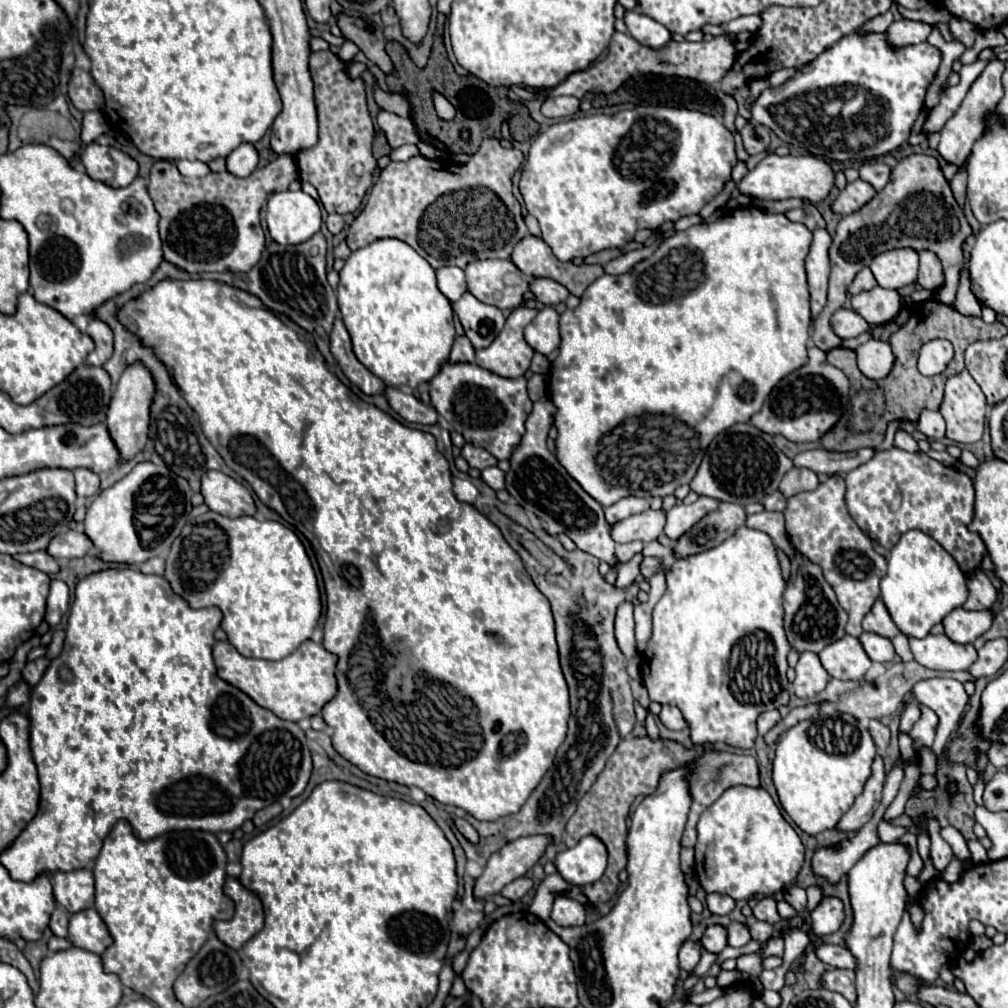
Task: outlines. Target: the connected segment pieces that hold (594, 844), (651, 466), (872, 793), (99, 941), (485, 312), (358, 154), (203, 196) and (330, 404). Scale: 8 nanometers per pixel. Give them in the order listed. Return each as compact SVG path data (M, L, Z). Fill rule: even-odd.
M588 835L578 841L572 849L564 849L556 855L556 871L570 885L588 885L602 877L606 869L606 847L594 835Z
M754 205L734 209L714 223L692 225L666 239L654 255L640 261L624 275L602 275L580 297L580 305L560 315L560 347L550 373L550 397L558 407L554 425L558 429L556 457L560 465L574 477L582 489L604 507L620 501L622 497L666 497L682 483L690 483L700 465L702 453L708 443L726 427L734 423L748 423L754 413L762 409L764 399L772 387L806 363L806 343L810 339L810 293L806 283L804 259L810 251L812 233L802 223L792 223L784 215L766 213Z
M876 755L874 763L872 763L872 775L868 777L868 781L864 785L864 791L858 795L858 799L850 807L850 811L844 813L844 817L838 823L838 829L842 829L842 831L856 831L864 823L870 821L870 817L874 815L874 811L880 805L884 779L886 779L884 759L882 759L882 755Z
M86 909L70 915L68 939L74 943L74 947L82 947L96 955L102 955L104 949L112 943L106 925L102 923L96 909Z
M468 291L454 303L454 313L458 315L474 349L488 347L504 327L502 311L498 307L478 301Z
M328 49L310 55L310 75L314 79L314 103L318 111L318 143L296 155L300 179L312 183L328 213L354 213L366 191L374 185L372 173L376 159L372 155L374 125L368 115L366 91L362 79L350 79L346 65Z
M156 161L152 165L150 177L148 177L148 195L154 201L154 207L160 215L158 229L162 235L162 253L164 259L170 261L172 265L188 271L188 273L202 273L202 271L236 271L244 273L250 271L262 251L264 251L264 229L260 225L260 211L268 199L268 191L258 175L254 171L248 177L236 177L230 175L230 171L222 173L208 173L202 179L190 179L184 177L178 169L176 163L172 161Z
M162 279L156 287L142 291L136 299L130 299L118 313L116 313L118 321L130 331L134 333L142 345L150 347L154 351L154 355L158 355L158 359L164 363L166 371L170 371L170 379L174 379L174 385L178 387L178 391L182 393L182 397L186 399L186 403L190 403L190 407L198 413L198 419L202 421L202 431L206 435L206 439L210 439L210 443L214 443L214 449L222 455L222 459L226 461L226 465L230 469L234 469L258 495L258 499L274 509L276 513L280 513L280 517L288 523L292 523L312 545L318 565L322 569L322 577L324 577L324 585L328 585L328 611L326 611L326 623L324 623L324 647L332 653L338 655L338 667L336 667L336 679L338 679L338 693L332 701L328 701L322 709L322 717L324 721L334 729L334 737L332 737L332 745L334 749L348 759L350 763L354 763L358 769L362 769L368 775L386 779L386 781L396 781L400 785L416 785L420 787L426 795L434 797L436 801L444 803L444 805L454 805L460 807L464 811L468 811L472 817L480 819L480 821L496 821L500 817L518 813L520 807L526 803L526 799L530 797L530 793L534 791L534 787L538 787L538 783L542 781L542 775L552 767L554 763L554 755L558 751L558 747L564 743L566 739L566 727L568 727L568 717L570 717L570 699L568 699L568 687L566 687L566 679L562 675L560 669L560 659L558 659L558 645L556 645L556 637L554 637L554 619L552 619L552 611L548 605L548 599L534 587L528 571L524 569L522 559L518 557L518 553L506 543L506 539L502 537L500 529L482 513L478 513L478 509L474 505L462 503L454 497L452 493L452 473L448 467L448 461L442 457L442 453L436 449L436 441L430 433L424 433L420 429L412 429L402 425L400 421L396 421L394 417L390 417L388 413L384 413L382 409L376 409L376 405L370 405L366 401L362 401L358 395L354 395L334 373L328 371L324 357L320 355L320 351L316 349L314 337L304 331L302 327L298 327L294 321L290 321L286 315L278 315L274 311L270 311L256 295L250 295L248 291L230 287L226 283L220 281L210 281L210 279L188 279L188 281L178 281L178 279Z

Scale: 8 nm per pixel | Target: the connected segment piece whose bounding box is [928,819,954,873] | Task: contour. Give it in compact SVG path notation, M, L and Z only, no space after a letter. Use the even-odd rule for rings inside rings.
M928 819L928 833L930 833L930 859L932 859L932 865L944 873L946 865L952 861L952 849L950 845L940 837L940 825L936 819Z

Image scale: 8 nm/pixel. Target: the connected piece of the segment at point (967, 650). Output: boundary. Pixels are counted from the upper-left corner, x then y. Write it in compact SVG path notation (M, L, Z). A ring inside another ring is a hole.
M928 633L922 639L910 637L908 641L914 653L914 659L928 669L962 671L976 661L976 649L972 645L954 643L944 633L940 635Z

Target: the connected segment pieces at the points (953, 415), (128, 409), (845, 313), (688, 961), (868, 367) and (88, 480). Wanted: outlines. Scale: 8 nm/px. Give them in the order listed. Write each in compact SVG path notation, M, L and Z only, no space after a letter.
M966 369L948 377L942 399L942 417L946 419L948 439L976 443L984 431L986 411L986 397Z
M132 363L130 367L126 367L122 379L118 381L118 385L114 389L114 395L110 399L110 407L108 407L108 413L106 413L106 423L108 423L110 437L114 439L114 445L118 447L120 463L126 463L132 457L136 457L146 445L150 403L152 403L154 391L156 391L154 379L142 363Z
M838 309L830 317L830 327L840 339L852 339L870 329L870 325L852 309Z
M686 941L686 943L680 947L680 955L678 955L680 967L690 973L690 971L698 965L698 961L700 961L700 951L702 951L700 943L696 943L696 941Z
M870 337L866 343L858 345L854 349L854 353L858 359L858 369L870 379L882 379L892 369L894 355L886 341L878 341L878 339Z
M74 469L72 471L76 477L76 495L78 497L90 497L100 491L100 479L94 471L90 469Z

